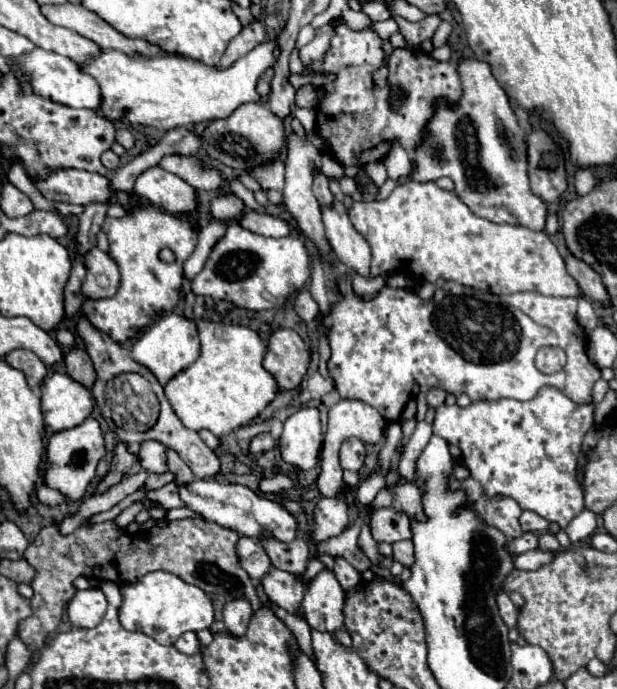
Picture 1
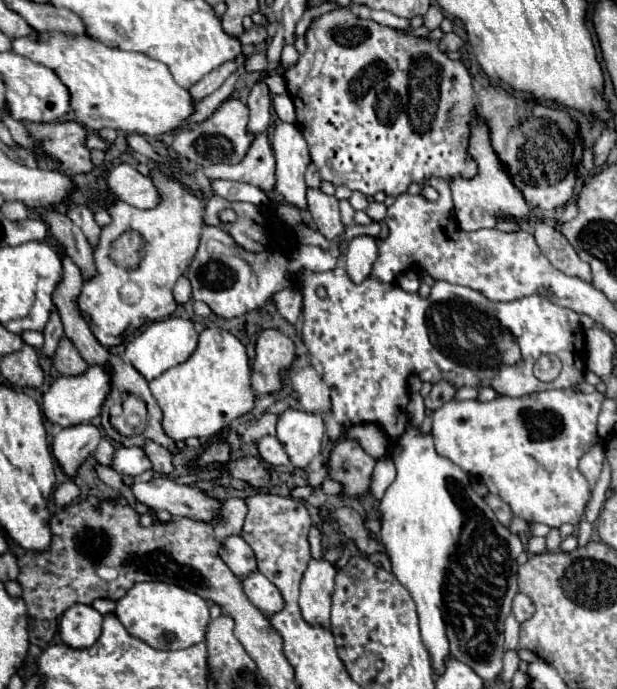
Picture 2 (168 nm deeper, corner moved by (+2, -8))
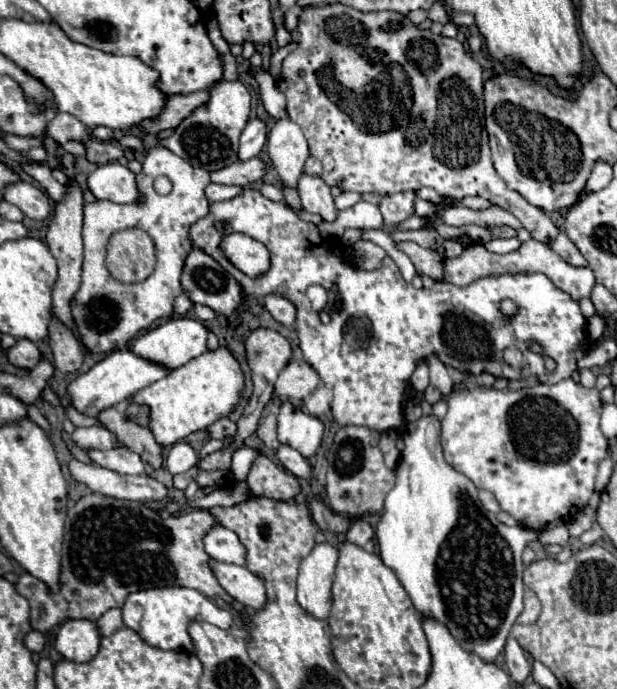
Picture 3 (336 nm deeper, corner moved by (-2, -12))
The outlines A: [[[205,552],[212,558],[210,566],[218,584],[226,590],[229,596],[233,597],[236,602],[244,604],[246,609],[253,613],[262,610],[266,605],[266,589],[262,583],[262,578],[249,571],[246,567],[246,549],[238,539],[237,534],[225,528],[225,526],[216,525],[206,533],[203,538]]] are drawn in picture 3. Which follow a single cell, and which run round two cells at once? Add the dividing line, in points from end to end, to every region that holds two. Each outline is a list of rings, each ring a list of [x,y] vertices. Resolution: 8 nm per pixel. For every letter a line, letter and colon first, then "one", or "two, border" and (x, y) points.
A: two, border (212, 560), (216, 559), (226, 563), (245, 566)

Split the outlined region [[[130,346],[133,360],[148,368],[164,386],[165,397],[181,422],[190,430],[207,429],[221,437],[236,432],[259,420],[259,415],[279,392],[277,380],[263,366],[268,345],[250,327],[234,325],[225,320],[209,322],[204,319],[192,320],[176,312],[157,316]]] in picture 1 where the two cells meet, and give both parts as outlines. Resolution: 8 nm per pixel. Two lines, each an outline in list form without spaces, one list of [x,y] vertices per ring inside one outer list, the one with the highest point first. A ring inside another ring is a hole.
[[[167,312],[157,316],[140,336],[135,338],[133,343],[136,342],[135,346],[132,344],[130,346],[133,360],[148,368],[161,386],[167,386],[172,378],[189,368],[201,354],[201,341],[196,320],[176,312]]]
[[[196,320],[201,354],[189,368],[164,386],[165,397],[190,430],[207,429],[221,437],[259,420],[259,415],[279,392],[277,380],[263,366],[268,345],[250,327],[225,320]]]

